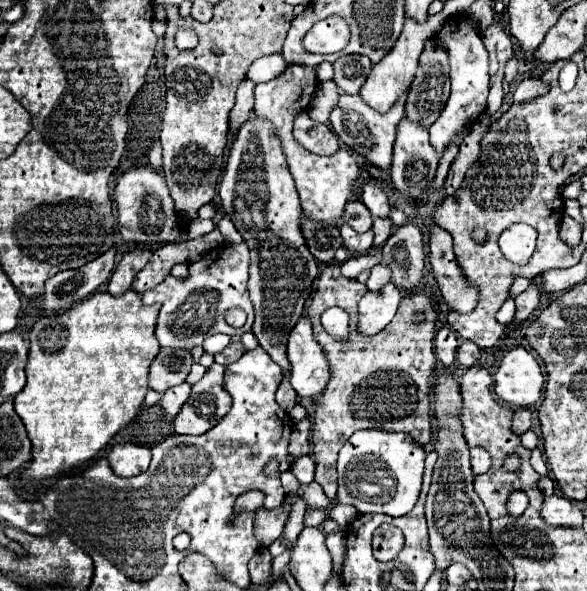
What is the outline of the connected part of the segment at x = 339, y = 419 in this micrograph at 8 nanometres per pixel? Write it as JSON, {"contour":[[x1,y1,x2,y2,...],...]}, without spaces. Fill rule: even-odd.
{"contour":[[332,263,332,265,326,265,322,269,322,273,318,277,318,291,314,293,310,307,308,307,308,317,310,317,312,327,314,327,314,339,322,347,322,351,330,363,330,381,324,389,324,393,316,401,316,411,314,411,314,419,312,419,312,439,310,439,312,441,312,455,316,457,316,483,322,485,324,495,330,501,336,501,336,491,338,491,338,483,336,483,338,451,350,439,350,435,354,431,358,431,358,429,408,431,420,445,426,445,432,441,432,423,430,423,430,403,432,401,428,395,432,391,432,375,434,375,434,369,438,365,438,359,434,353,438,313,434,311,432,301,424,293,412,291,412,293,404,295,404,299,400,301,400,307,398,307,398,315,392,319,392,323,384,331,380,331,374,337,362,337,356,331,356,323,358,323,358,301,364,293,366,293,364,283,358,283,356,279,344,277,340,273,340,263],[334,305,342,307,350,315,350,337,346,343,340,343,334,337,330,337,320,325,320,315,328,307,334,307],[416,311,426,313,424,323,412,321]]}

